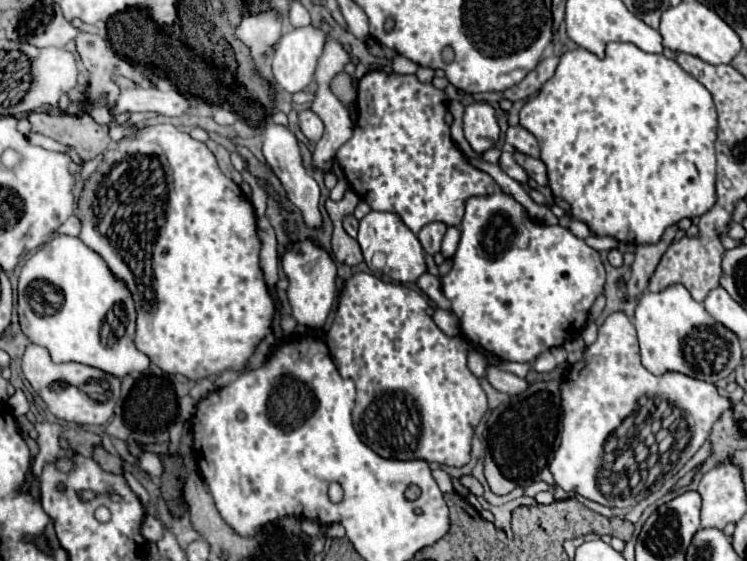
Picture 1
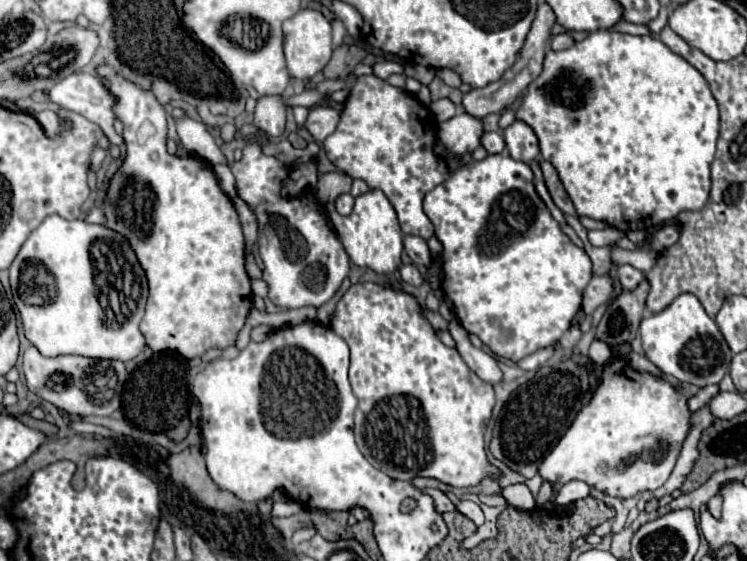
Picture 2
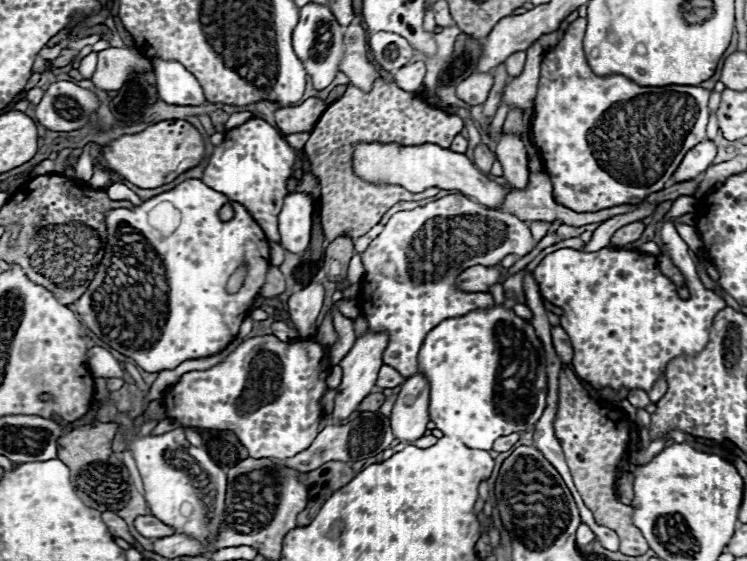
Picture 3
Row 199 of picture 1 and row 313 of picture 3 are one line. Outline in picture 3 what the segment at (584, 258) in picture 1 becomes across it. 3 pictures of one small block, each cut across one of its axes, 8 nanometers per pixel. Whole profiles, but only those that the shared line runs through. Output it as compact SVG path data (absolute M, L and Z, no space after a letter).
M504 306L438 324L420 348L418 368L430 382L430 420L444 436L460 438L468 448L492 450L496 438L528 430L546 408L542 342L528 320Z

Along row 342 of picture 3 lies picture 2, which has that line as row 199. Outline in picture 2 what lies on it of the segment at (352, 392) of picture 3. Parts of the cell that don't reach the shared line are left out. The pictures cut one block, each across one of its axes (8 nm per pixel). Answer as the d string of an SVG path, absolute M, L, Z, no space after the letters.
M368 190L354 198L354 208L348 216L340 216L338 212L330 212L328 224L342 240L350 260L356 266L372 268L378 274L390 274L400 266L402 256L402 230L396 218L396 212L388 198L380 190Z

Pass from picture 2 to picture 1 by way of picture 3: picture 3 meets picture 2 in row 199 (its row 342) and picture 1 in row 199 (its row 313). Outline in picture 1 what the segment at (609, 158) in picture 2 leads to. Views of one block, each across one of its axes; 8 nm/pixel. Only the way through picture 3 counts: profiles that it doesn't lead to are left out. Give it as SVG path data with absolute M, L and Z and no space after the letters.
M610 42L606 46L604 60L596 58L584 48L568 50L560 58L554 76L542 86L542 90L534 98L530 98L524 104L520 112L520 126L524 126L528 132L532 132L538 138L540 160L546 164L546 170L548 170L548 186L554 196L560 196L562 200L570 204L570 210L566 212L566 216L588 224L590 232L596 236L610 236L634 246L640 246L642 242L658 242L658 238L664 234L668 226L680 222L682 218L696 218L706 214L718 200L716 186L714 186L716 182L716 158L714 158L716 108L712 102L712 96L700 82L696 82L690 74L686 74L674 60L666 58L664 54L648 54L628 42Z

